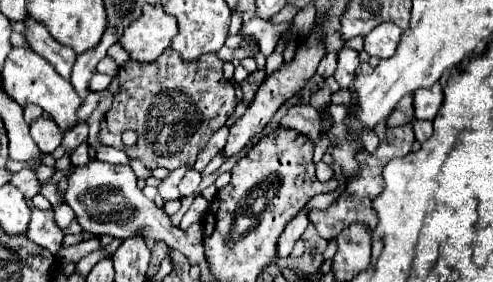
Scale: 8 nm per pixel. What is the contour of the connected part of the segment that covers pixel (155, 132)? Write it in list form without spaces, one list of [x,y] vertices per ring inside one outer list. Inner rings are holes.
[[[167,48],[149,64],[125,62],[119,80],[121,94],[115,96],[111,110],[105,114],[107,126],[99,132],[99,138],[105,146],[123,150],[131,160],[141,160],[149,170],[193,168],[199,150],[215,130],[225,126],[237,104],[235,88],[223,78],[223,62],[217,54],[203,54],[199,62],[183,62],[173,48]],[[125,130],[139,134],[137,144],[131,148],[121,142]]]

